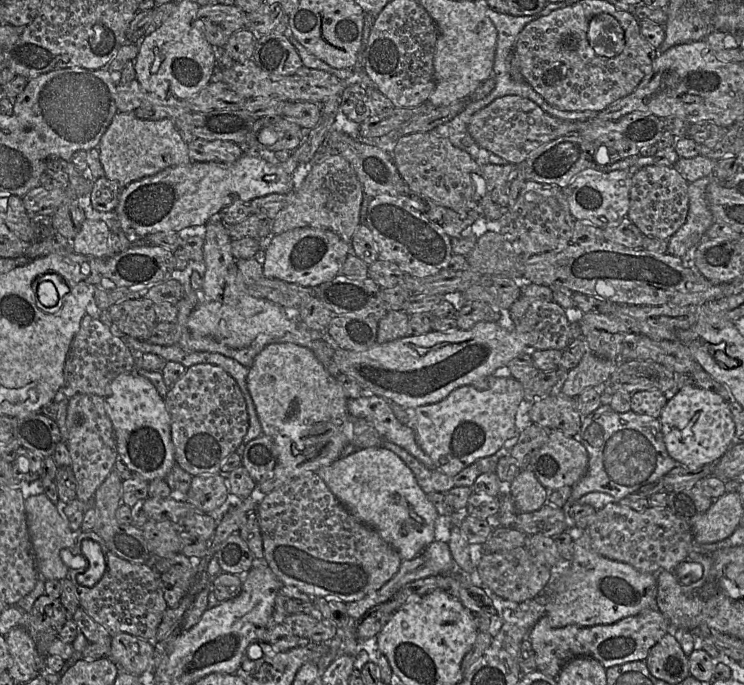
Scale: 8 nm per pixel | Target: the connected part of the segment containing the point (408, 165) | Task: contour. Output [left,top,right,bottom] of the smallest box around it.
[392,132,486,213]

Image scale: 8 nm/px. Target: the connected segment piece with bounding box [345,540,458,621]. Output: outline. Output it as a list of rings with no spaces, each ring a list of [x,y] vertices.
[[[434,540],[415,558],[402,560],[397,573],[381,588],[358,601],[345,603],[347,613],[352,619],[361,621],[369,610],[389,601],[408,583],[440,574],[454,574],[456,570],[448,543]]]

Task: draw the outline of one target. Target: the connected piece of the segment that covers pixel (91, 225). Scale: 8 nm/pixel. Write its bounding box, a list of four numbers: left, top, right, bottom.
[72,219,118,257]

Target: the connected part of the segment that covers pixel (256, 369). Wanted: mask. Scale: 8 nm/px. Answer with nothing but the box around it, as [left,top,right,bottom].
[247,343,352,501]

